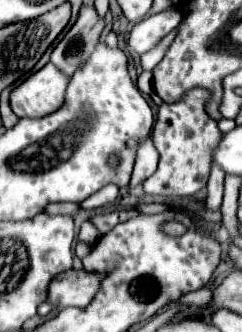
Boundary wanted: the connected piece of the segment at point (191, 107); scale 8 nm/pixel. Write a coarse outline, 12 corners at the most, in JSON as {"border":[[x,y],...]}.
{"border":[[207,89],[163,103],[143,191],[191,197],[207,185],[221,131]]}

